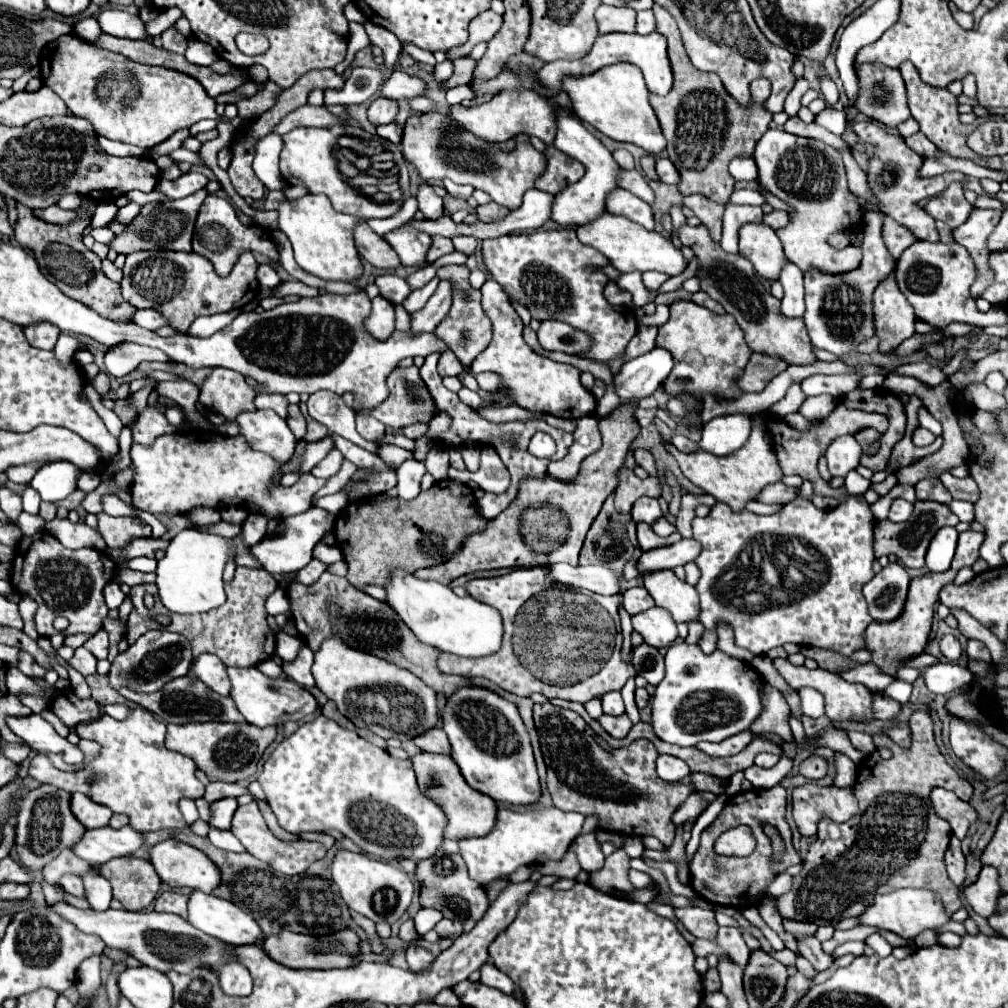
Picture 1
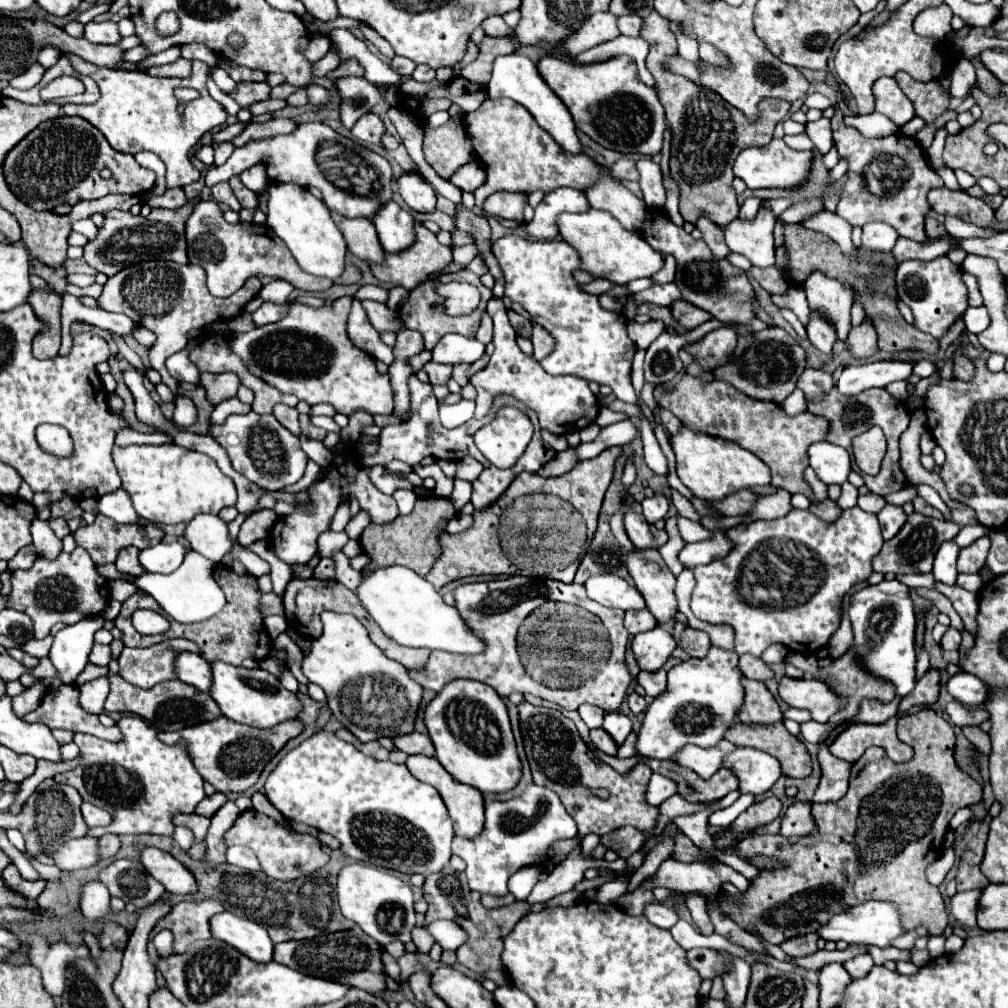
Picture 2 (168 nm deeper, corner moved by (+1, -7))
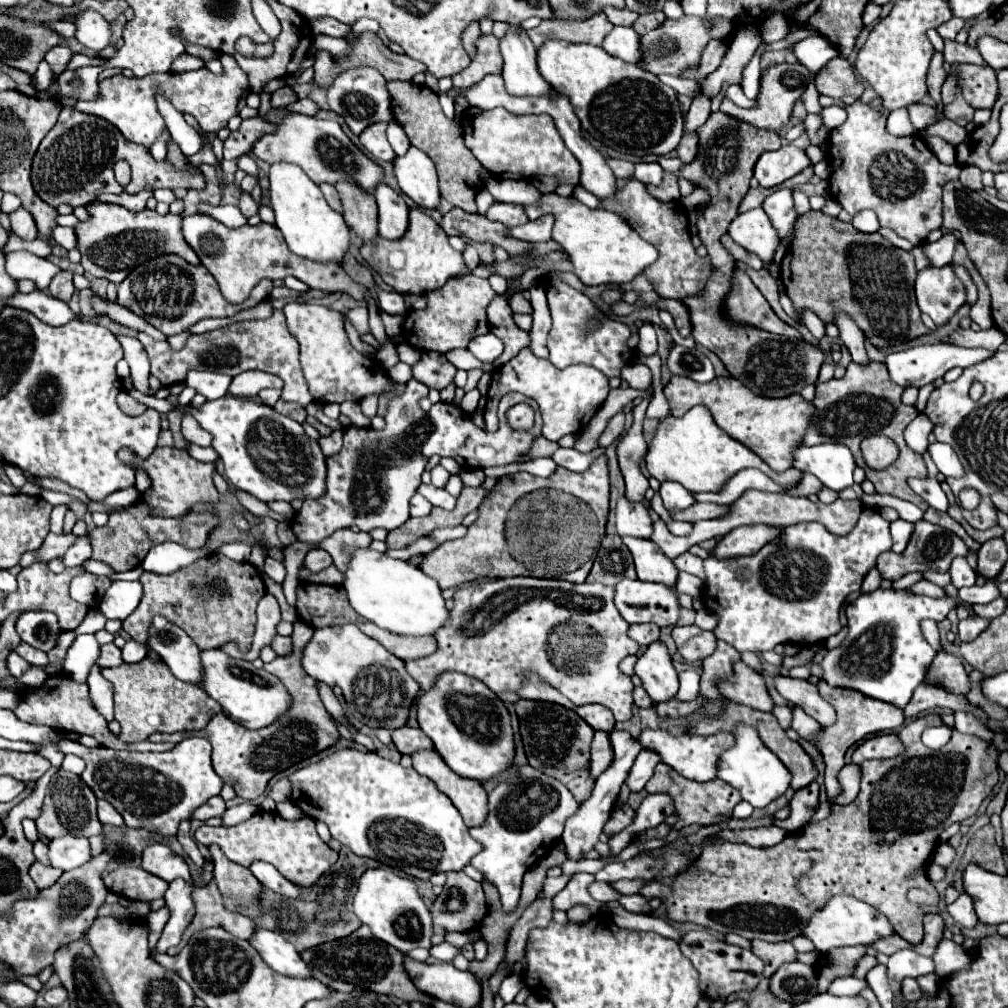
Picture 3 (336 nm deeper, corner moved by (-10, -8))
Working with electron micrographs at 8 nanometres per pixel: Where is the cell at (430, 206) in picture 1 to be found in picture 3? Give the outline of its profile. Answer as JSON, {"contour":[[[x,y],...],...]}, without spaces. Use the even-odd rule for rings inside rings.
{"contour":[[[410,146],[404,156],[394,158],[394,174],[400,190],[422,208],[436,208],[440,202],[434,162],[418,148]]]}

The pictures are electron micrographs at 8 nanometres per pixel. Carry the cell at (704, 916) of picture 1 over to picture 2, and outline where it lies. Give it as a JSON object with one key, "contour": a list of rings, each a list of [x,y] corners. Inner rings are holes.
{"contour":[[[661,903],[647,905],[643,915],[645,915],[653,925],[657,925],[657,927],[661,927],[661,929],[671,929],[671,927],[679,921],[679,915],[675,913],[675,909],[665,907],[665,905],[661,905]]]}

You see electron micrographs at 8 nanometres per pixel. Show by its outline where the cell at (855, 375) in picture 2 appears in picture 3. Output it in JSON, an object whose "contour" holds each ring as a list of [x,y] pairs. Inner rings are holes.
{"contour":[[[926,344],[926,346],[914,346],[902,352],[892,352],[886,356],[886,366],[890,372],[890,378],[906,388],[906,386],[916,386],[922,388],[930,382],[934,382],[936,378],[942,378],[950,368],[960,366],[960,368],[968,368],[972,364],[984,362],[988,358],[992,358],[994,352],[984,350],[984,348],[958,348],[958,346],[946,346],[946,344]]]}

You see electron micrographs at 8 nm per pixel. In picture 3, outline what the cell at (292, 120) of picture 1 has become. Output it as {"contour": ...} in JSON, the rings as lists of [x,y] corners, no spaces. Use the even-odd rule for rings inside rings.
{"contour":[[[258,116],[242,120],[240,128],[230,132],[230,136],[224,140],[224,158],[226,160],[240,158],[242,154],[252,150],[254,142],[262,134],[268,134],[268,132],[274,132],[274,124],[268,124],[262,118],[258,118]]]}

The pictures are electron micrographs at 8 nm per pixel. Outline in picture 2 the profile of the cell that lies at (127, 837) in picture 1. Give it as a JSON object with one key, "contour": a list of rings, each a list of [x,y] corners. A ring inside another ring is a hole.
{"contour":[[[85,835],[81,839],[65,841],[63,847],[53,853],[53,859],[63,871],[87,869],[99,863],[99,839]]]}

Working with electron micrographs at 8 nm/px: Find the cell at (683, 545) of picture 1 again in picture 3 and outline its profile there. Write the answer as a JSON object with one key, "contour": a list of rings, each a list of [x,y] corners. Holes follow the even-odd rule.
{"contour":[[[740,526],[734,528],[730,534],[726,534],[716,550],[712,552],[716,558],[734,558],[734,556],[750,556],[756,554],[762,546],[772,542],[774,538],[780,538],[784,528],[774,528],[774,526]]]}

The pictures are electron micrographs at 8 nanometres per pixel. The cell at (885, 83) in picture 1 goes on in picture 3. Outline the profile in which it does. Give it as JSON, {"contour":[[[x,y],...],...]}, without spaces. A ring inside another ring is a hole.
{"contour":[[[912,104],[912,106],[908,106],[908,112],[910,112],[910,120],[916,130],[922,130],[930,124],[936,124],[938,120],[944,118],[944,114],[938,114],[936,108],[924,106],[924,104]]]}

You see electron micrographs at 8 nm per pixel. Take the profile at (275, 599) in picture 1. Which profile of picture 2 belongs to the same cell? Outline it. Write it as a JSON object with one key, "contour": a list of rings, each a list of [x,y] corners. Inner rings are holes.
{"contour":[[[269,615],[269,617],[265,617],[263,625],[265,625],[265,629],[267,629],[267,633],[269,633],[271,639],[275,639],[281,631],[287,629],[287,621],[285,621],[285,617],[279,617],[279,615]]]}

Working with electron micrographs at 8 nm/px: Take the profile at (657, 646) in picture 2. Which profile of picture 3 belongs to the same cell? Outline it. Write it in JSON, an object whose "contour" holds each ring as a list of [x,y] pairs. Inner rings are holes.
{"contour":[[[654,642],[638,658],[636,676],[642,680],[642,688],[658,704],[672,700],[678,692],[678,674],[672,666],[668,648],[662,642]]]}

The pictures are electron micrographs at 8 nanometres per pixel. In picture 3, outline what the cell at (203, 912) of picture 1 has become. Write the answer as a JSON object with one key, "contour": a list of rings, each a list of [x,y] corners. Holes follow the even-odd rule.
{"contour":[[[256,928],[250,944],[262,954],[262,960],[268,962],[272,970],[288,978],[312,978],[310,968],[300,958],[300,952],[282,938],[278,932]]]}

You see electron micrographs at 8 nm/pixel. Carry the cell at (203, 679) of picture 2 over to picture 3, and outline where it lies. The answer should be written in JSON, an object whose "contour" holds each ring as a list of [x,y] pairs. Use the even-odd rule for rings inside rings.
{"contour":[[[154,616],[148,630],[148,648],[162,658],[162,662],[176,678],[182,682],[198,684],[202,674],[202,664],[198,662],[200,650],[194,646],[190,636],[186,636],[164,616]]]}

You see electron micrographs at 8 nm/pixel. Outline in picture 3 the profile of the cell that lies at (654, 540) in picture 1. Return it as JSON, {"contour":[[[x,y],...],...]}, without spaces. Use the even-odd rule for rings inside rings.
{"contour":[[[626,496],[618,498],[616,504],[616,532],[620,536],[650,538],[652,518],[642,502],[632,502]]]}

